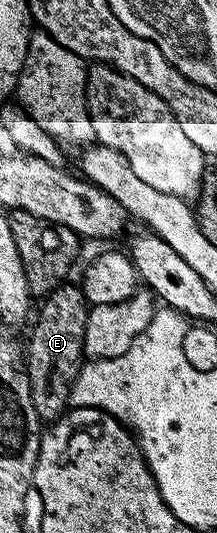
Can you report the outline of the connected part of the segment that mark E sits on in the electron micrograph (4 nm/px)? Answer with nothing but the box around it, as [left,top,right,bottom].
[26,281,89,421]

